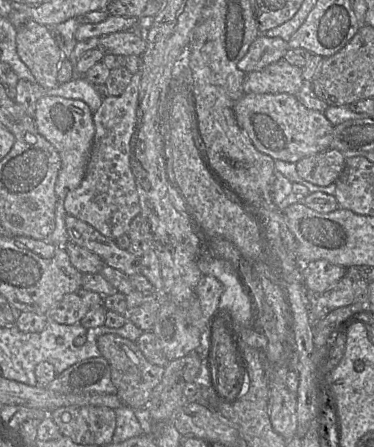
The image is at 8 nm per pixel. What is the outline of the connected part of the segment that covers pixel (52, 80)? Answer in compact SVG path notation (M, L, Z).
M30 20L17 30L17 53L36 82L46 90L60 85L57 73L64 60L51 28Z

